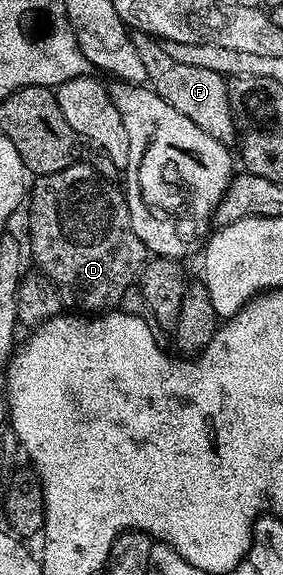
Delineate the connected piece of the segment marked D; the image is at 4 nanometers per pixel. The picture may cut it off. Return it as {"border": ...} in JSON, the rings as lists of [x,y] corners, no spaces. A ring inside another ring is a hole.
{"border":[[[78,162],[67,166],[67,170],[59,170],[55,174],[36,177],[31,184],[31,195],[27,200],[27,208],[28,204],[30,236],[29,242],[27,240],[27,248],[30,253],[33,251],[33,258],[31,254],[31,260],[34,260],[34,262],[41,267],[38,269],[40,269],[43,275],[61,291],[62,301],[64,301],[66,305],[81,304],[80,311],[85,314],[104,314],[110,310],[116,309],[118,305],[120,305],[117,303],[119,303],[121,299],[124,301],[129,295],[129,289],[138,283],[141,271],[145,269],[146,263],[151,256],[131,226],[131,214],[129,213],[129,207],[125,201],[124,191],[122,191],[116,183],[109,183],[104,180],[93,168],[92,163],[85,162],[84,164],[84,162]]]}

